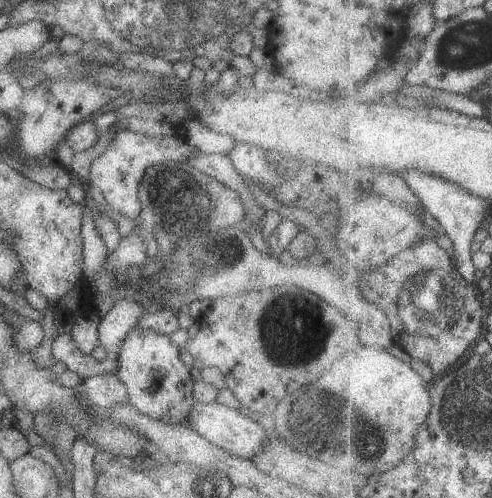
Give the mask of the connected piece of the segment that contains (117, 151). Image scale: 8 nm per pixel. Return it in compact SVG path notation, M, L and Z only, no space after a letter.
M120 130L113 134L113 138L106 147L104 153L90 164L88 182L90 186L101 190L104 201L109 208L117 210L121 215L138 220L140 214L140 202L138 188L143 171L153 165L167 161L185 162L191 155L197 152L187 145L181 134L177 137L164 136L158 139L149 139L136 132Z

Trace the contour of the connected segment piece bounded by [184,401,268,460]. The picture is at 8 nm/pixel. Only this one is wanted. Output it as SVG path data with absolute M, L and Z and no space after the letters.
M216 401L207 404L191 403L188 422L184 424L206 438L211 444L232 455L249 460L266 443L268 437L268 430L259 425L258 421L250 419L246 412L238 411Z

